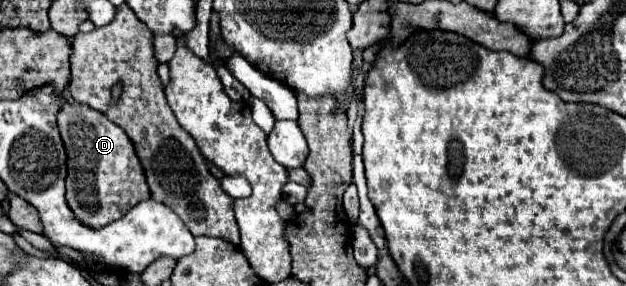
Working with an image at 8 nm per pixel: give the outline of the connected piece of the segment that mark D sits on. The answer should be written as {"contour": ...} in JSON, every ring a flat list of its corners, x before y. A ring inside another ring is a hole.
{"contour":[[69,99,59,109,57,127,59,127,61,139,63,139,65,151,67,151,67,169,69,169,69,173,67,173,67,203,81,223,85,223,89,227,113,223,119,217,123,217,131,207,135,207,139,201,151,197,131,139,113,121,109,121,101,111,95,111,83,103]]}

